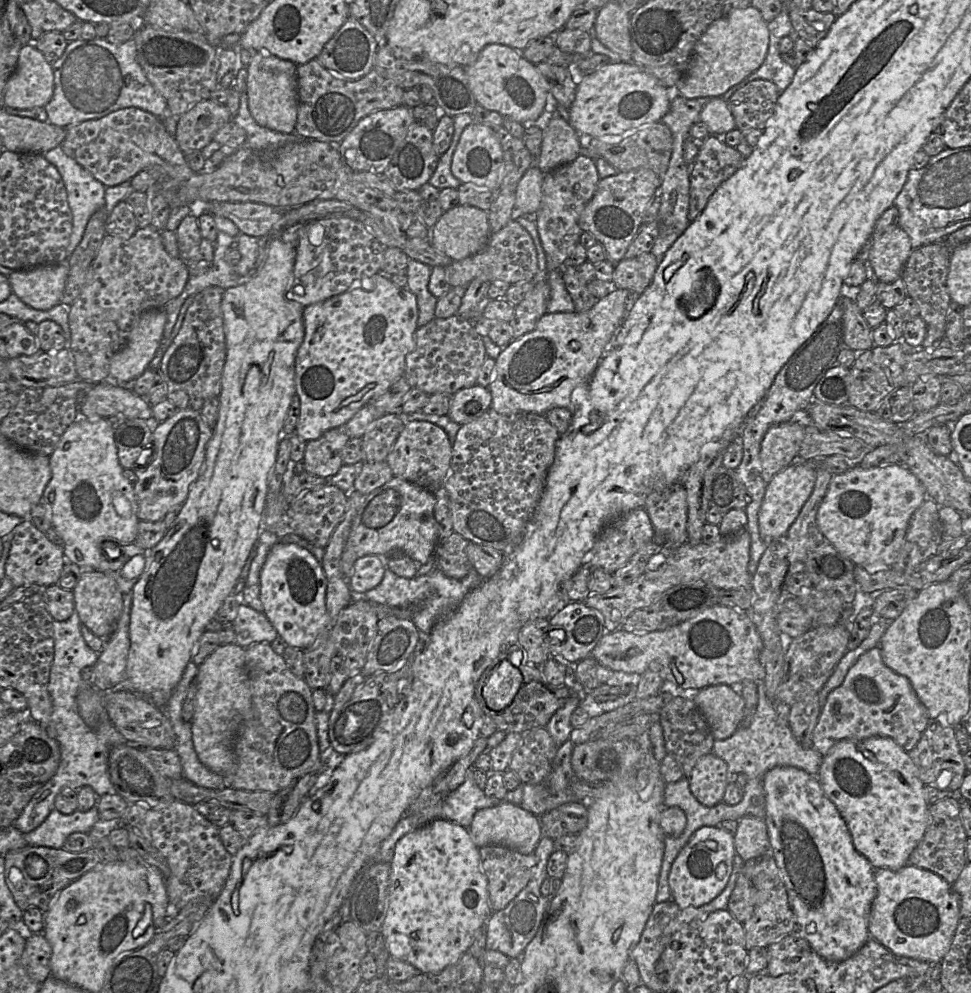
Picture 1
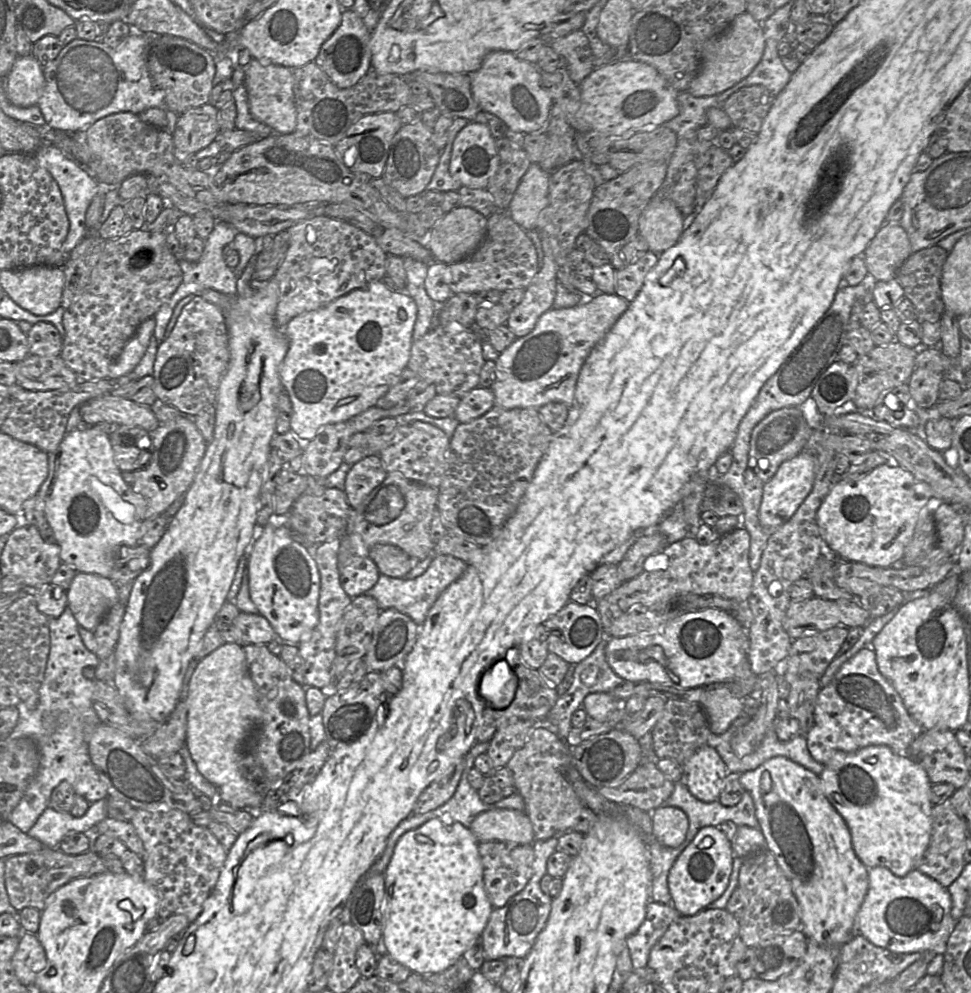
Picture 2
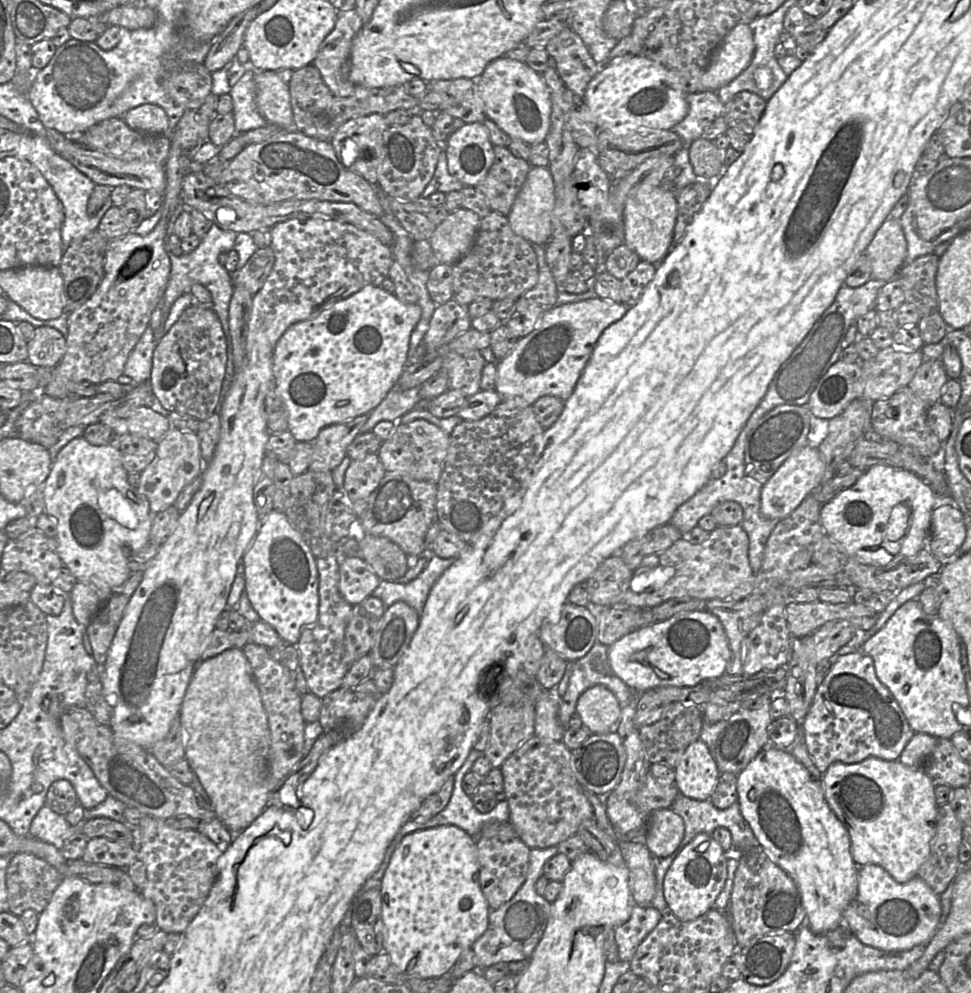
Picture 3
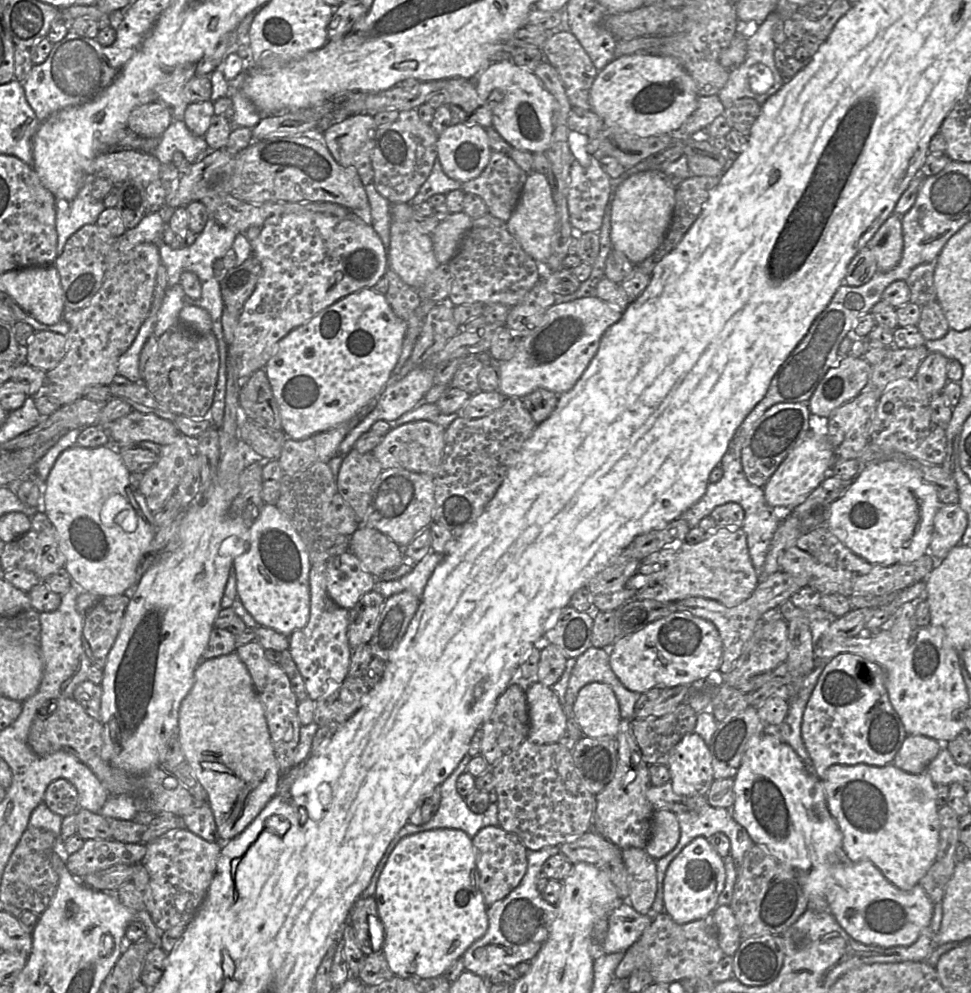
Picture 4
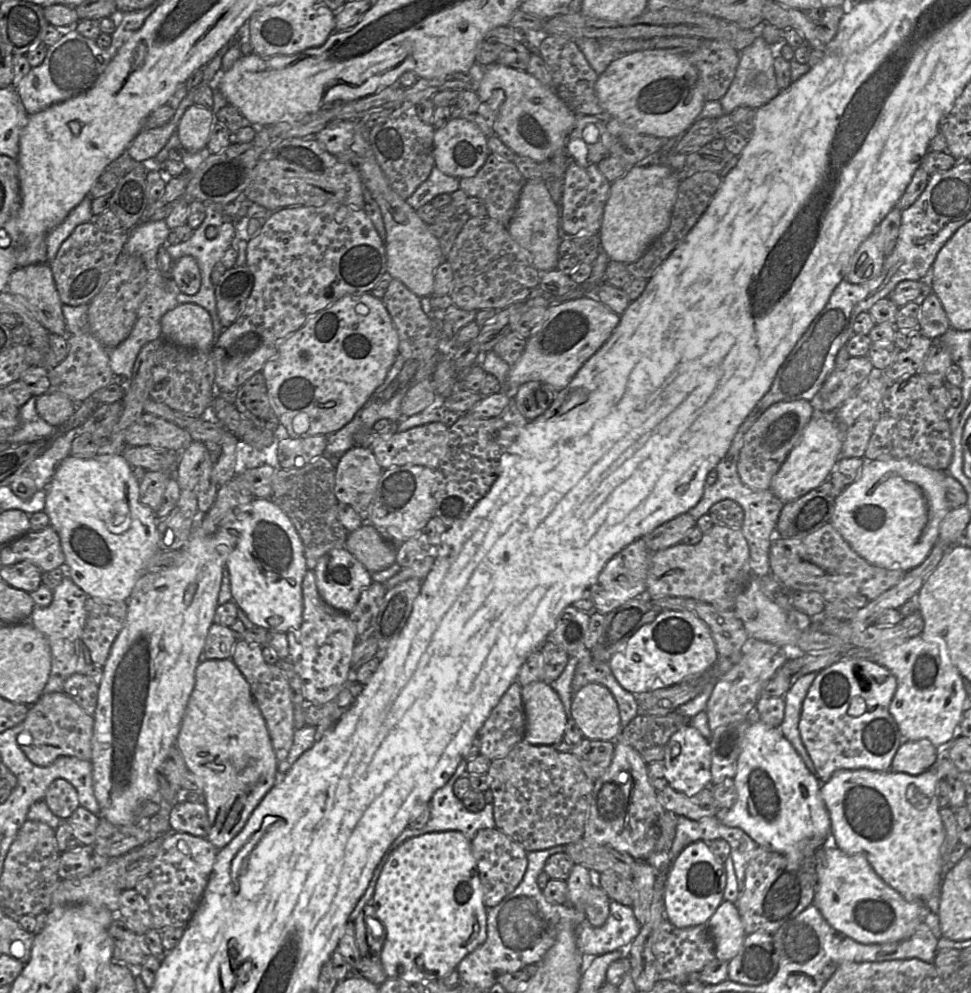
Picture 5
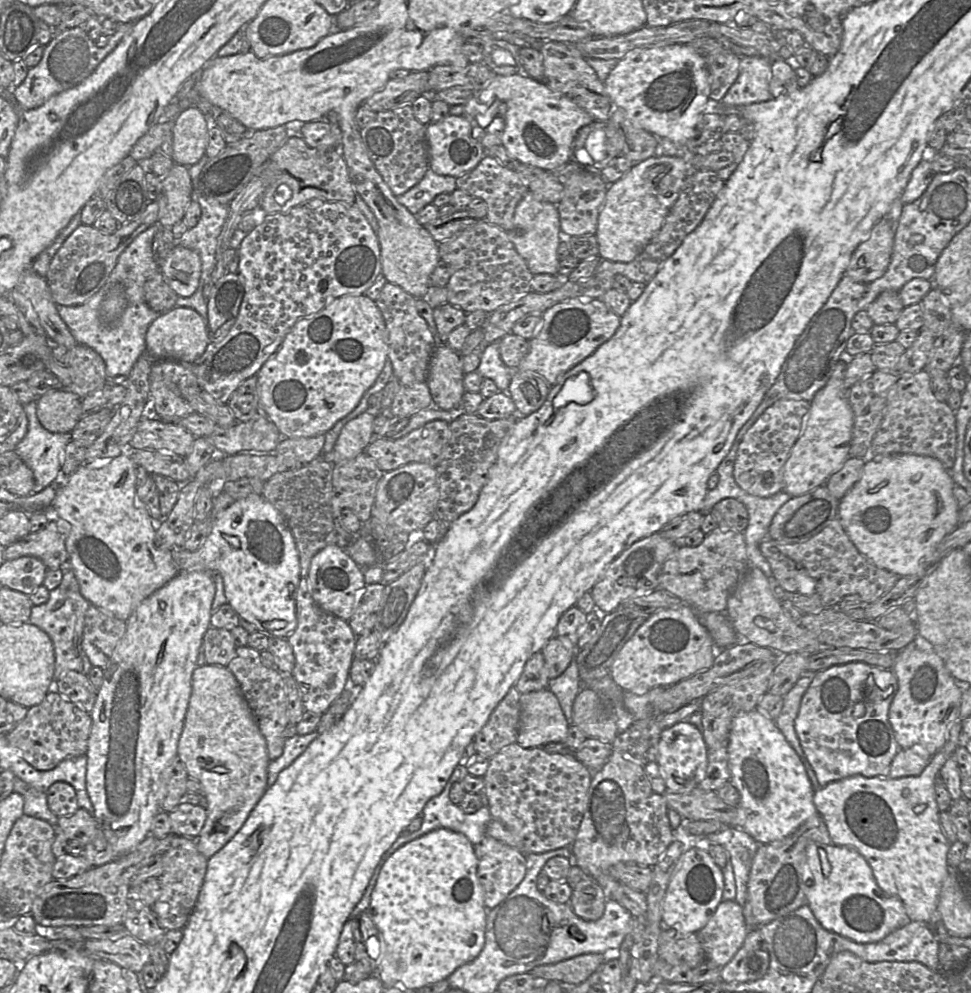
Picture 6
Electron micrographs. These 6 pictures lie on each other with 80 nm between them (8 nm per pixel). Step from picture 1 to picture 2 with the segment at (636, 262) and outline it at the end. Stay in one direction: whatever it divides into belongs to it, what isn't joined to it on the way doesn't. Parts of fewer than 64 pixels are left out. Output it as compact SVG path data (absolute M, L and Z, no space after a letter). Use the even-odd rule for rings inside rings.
M651 251L639 258L635 263L615 271L615 293L632 302L641 290L649 271L657 264L660 254Z

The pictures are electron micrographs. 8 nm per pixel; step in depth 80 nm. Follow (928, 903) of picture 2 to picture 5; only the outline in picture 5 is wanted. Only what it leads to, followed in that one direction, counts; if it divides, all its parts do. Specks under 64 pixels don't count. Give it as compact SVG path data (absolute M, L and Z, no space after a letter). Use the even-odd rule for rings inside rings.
M830 842L815 852L814 905L836 931L861 944L883 944L913 935L928 911L921 902L908 902L889 887L863 855L843 852Z

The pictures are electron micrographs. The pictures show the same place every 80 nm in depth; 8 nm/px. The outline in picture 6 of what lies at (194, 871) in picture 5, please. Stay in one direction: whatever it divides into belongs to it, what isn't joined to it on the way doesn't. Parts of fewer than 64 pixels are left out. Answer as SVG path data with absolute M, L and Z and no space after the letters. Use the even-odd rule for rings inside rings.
M174 835L169 849L163 854L163 873L157 879L161 894L150 906L161 927L167 930L185 927L192 913L207 872L208 858L202 855L193 838Z

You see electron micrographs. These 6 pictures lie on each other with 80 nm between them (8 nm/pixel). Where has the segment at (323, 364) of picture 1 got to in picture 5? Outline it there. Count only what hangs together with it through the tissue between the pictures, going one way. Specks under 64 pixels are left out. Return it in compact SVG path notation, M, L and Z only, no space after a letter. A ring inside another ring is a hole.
M370 292L345 295L327 308L317 312L315 315L310 317L301 328L286 337L279 344L277 354L268 360L261 370L265 378L268 397L270 399L271 405L279 420L279 423L283 426L288 437L303 438L315 435L328 436L338 431L344 425L350 422L355 414L367 402L375 389L384 382L390 367L398 355L398 346L399 337L397 330L382 299L374 297L370 294Z

